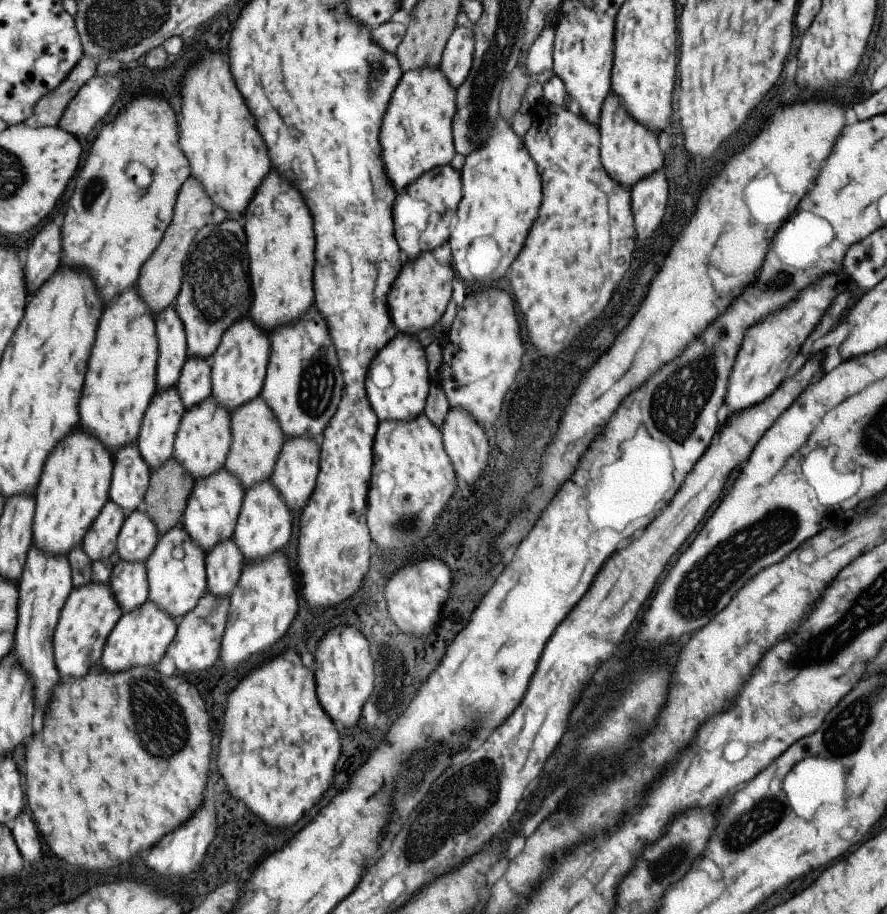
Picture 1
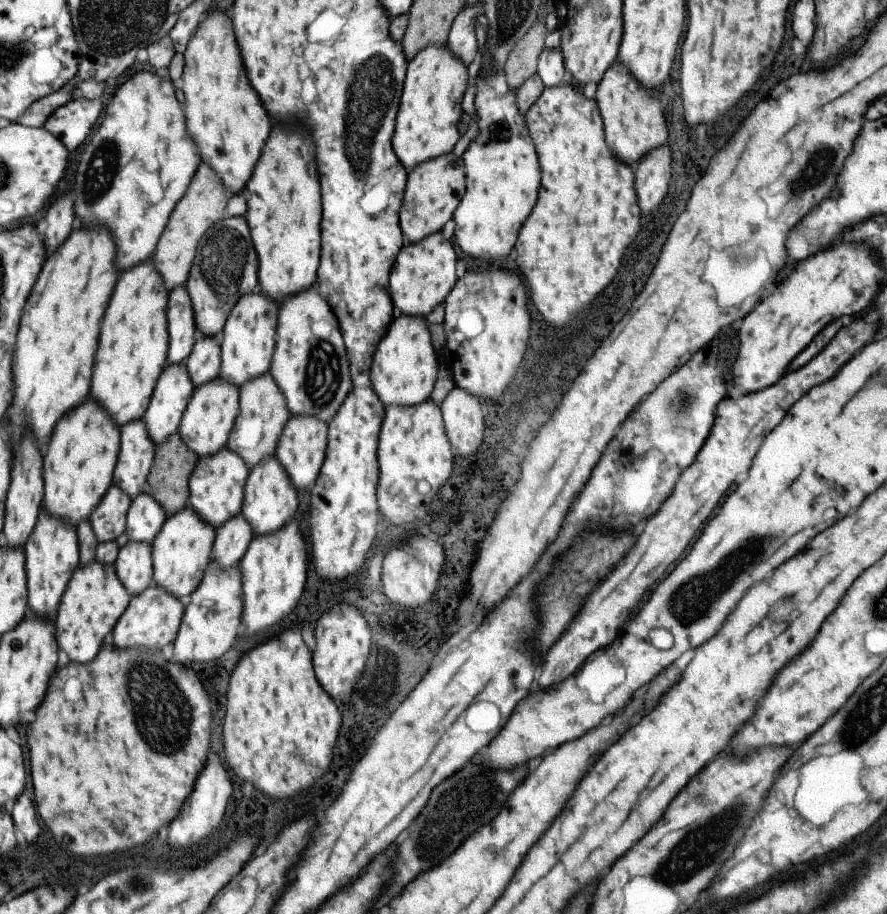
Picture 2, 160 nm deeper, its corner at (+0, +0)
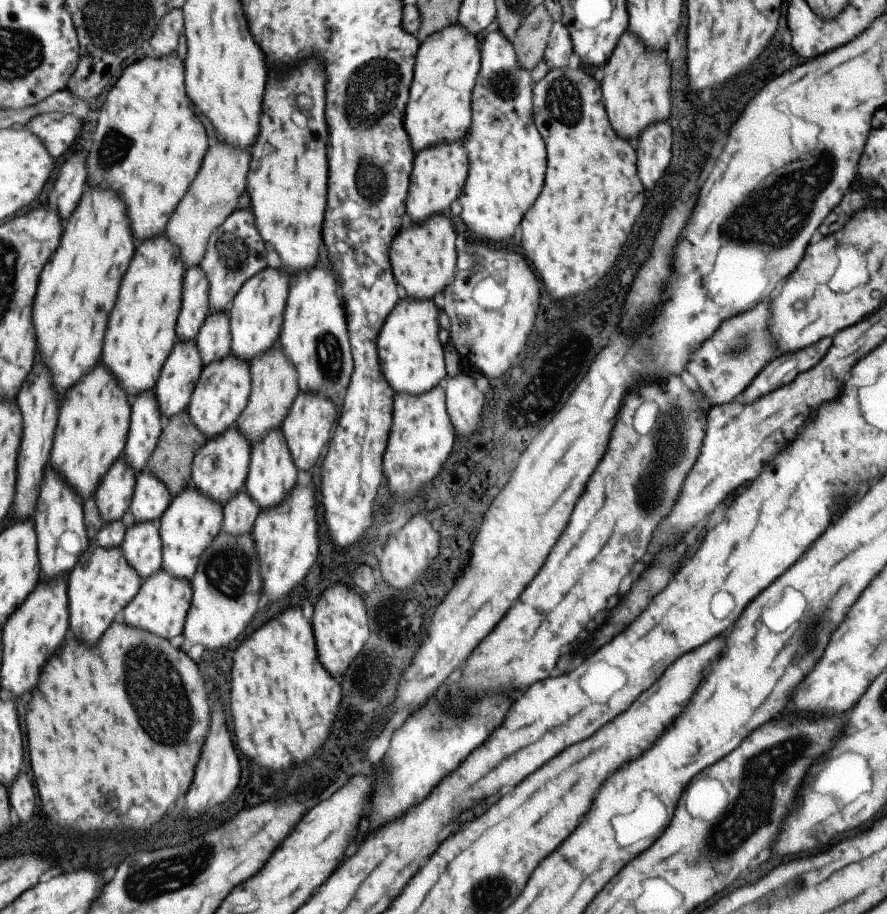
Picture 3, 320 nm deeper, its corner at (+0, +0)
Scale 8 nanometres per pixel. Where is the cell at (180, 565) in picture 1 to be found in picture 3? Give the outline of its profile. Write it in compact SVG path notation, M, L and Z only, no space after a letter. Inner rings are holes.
M184 487L171 498L167 509L157 521L162 545L162 569L175 579L191 581L198 566L199 556L208 548L222 528L222 505L201 495L196 488Z

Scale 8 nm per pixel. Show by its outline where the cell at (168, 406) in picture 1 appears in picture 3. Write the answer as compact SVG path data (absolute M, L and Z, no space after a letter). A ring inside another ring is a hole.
M195 340L173 344L153 388L163 420L187 408L202 366Z

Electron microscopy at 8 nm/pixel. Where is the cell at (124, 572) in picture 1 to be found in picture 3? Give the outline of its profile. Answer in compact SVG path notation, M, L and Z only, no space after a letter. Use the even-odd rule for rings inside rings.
M143 521L133 523L124 533L120 545L124 560L142 580L160 570L162 564L162 545L157 522Z

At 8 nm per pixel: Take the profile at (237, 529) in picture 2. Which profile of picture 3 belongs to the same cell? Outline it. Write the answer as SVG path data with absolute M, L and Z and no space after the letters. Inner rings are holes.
M242 489L222 505L222 528L226 534L240 536L251 533L260 509Z

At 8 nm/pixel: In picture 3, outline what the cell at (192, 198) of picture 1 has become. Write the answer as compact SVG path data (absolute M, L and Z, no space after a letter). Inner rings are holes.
M221 140L209 142L195 179L183 194L163 230L163 236L173 244L177 258L183 262L185 268L199 265L211 232L214 232L215 228L236 210L239 196L245 192L247 162L249 162L249 150L231 148Z

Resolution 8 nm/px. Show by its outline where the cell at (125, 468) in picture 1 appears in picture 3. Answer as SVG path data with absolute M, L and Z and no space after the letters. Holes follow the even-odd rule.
M153 389L141 392L133 398L130 410L126 444L121 454L136 476L145 470L146 461L153 453L162 432L164 420L160 415Z

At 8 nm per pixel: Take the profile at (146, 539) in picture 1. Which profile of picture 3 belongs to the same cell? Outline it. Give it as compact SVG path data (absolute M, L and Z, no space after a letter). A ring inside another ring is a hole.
M145 470L137 473L135 478L129 512L135 523L157 522L167 509L170 493L163 482Z

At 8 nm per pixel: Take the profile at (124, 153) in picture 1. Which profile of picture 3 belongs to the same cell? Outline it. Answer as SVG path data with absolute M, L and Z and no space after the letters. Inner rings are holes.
M175 53L167 54L167 56L161 56L156 58L144 57L136 59L131 65L127 65L122 73L114 80L114 84L111 86L101 111L95 124L95 130L89 144L89 150L87 150L87 184L89 186L109 186L113 188L115 192L119 192L119 196L123 198L125 206L127 206L127 216L129 216L129 222L131 222L131 230L133 230L133 236L137 240L143 240L143 238L153 238L153 236L159 236L163 233L171 214L175 211L177 204L183 198L183 194L187 191L187 188L191 185L191 182L195 179L196 173L200 168L202 159L207 151L207 136L205 129L201 126L197 114L193 112L193 104L191 100L185 96L184 84L183 84L183 60L176 56Z

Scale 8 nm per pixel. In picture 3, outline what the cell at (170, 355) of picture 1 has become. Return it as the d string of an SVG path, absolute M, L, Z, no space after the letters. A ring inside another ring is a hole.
M198 265L187 267L183 276L180 312L174 331L176 339L195 340L209 310L206 276Z

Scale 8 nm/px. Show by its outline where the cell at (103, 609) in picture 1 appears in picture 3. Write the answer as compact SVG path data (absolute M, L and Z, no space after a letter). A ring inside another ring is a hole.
M89 544L66 578L69 628L73 636L85 644L93 644L114 621L120 618L124 607L136 596L142 584L143 580L136 575L133 568L129 567L119 547L102 548Z

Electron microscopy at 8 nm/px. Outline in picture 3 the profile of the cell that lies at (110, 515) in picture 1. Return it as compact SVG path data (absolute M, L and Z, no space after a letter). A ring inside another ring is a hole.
M121 454L93 493L102 523L114 523L122 518L130 506L135 480L134 471Z

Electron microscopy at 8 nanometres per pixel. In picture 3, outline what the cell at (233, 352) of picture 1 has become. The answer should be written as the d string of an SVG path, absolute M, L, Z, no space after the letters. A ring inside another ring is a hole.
M263 268L248 279L233 296L227 309L230 325L230 354L250 362L269 351L278 341L291 275L277 268Z

